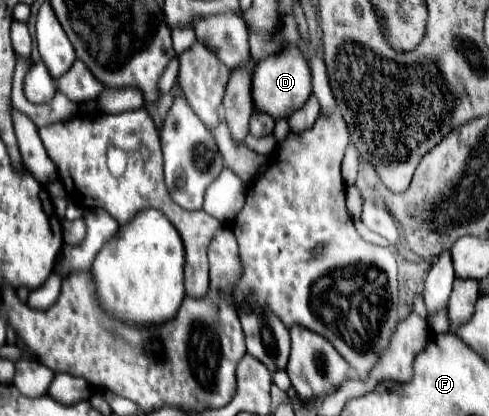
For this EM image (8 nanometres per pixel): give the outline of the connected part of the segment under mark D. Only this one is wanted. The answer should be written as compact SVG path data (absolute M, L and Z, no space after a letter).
M285 49L279 55L267 57L265 61L255 65L253 71L253 83L251 83L251 95L253 95L253 107L261 113L271 115L277 119L287 119L293 111L297 111L303 101L311 95L311 71L307 67L307 61L299 49Z

